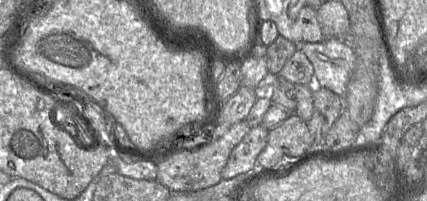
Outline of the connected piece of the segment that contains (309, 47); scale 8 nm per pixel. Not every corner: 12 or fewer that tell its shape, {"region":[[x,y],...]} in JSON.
{"region":[[301,42],[313,65],[314,85],[339,95],[356,67],[350,43]]}

